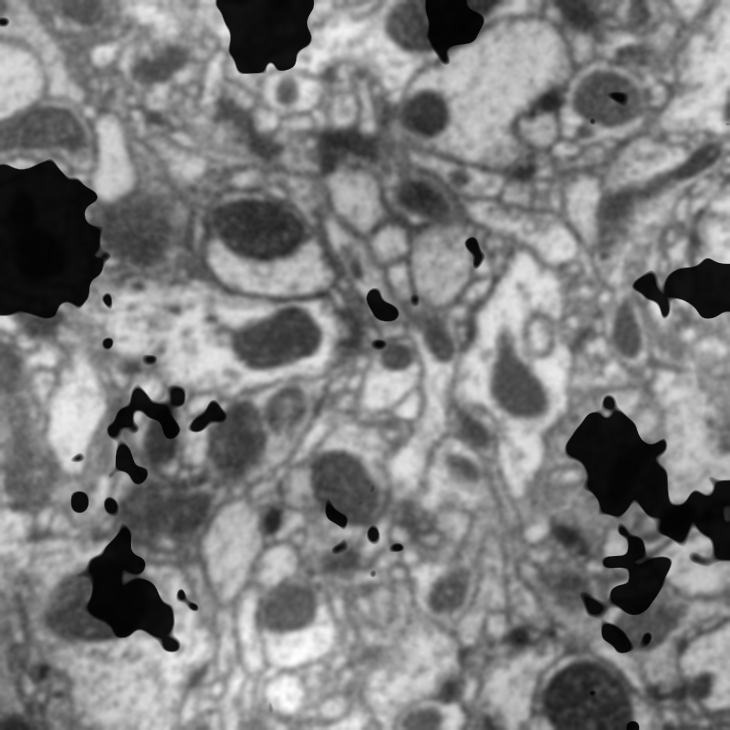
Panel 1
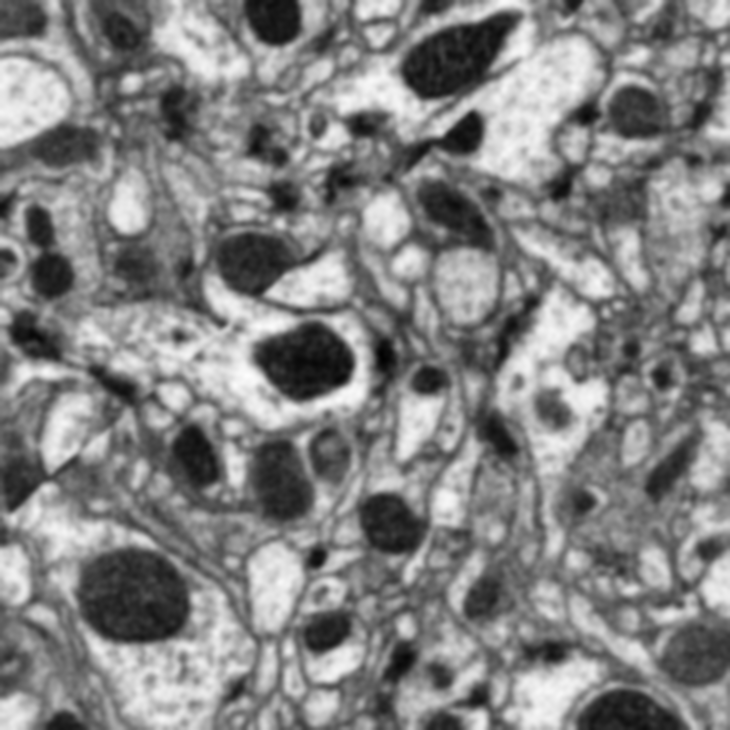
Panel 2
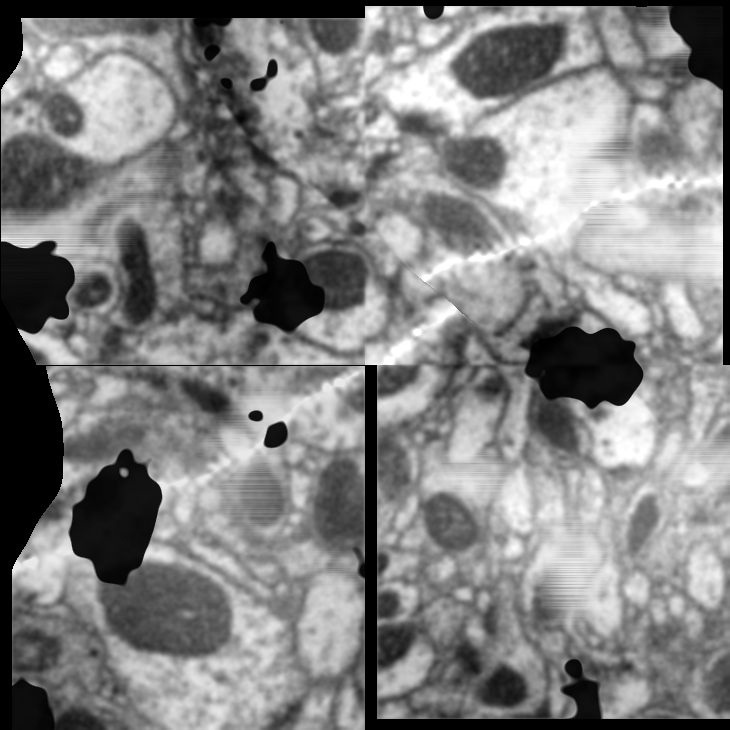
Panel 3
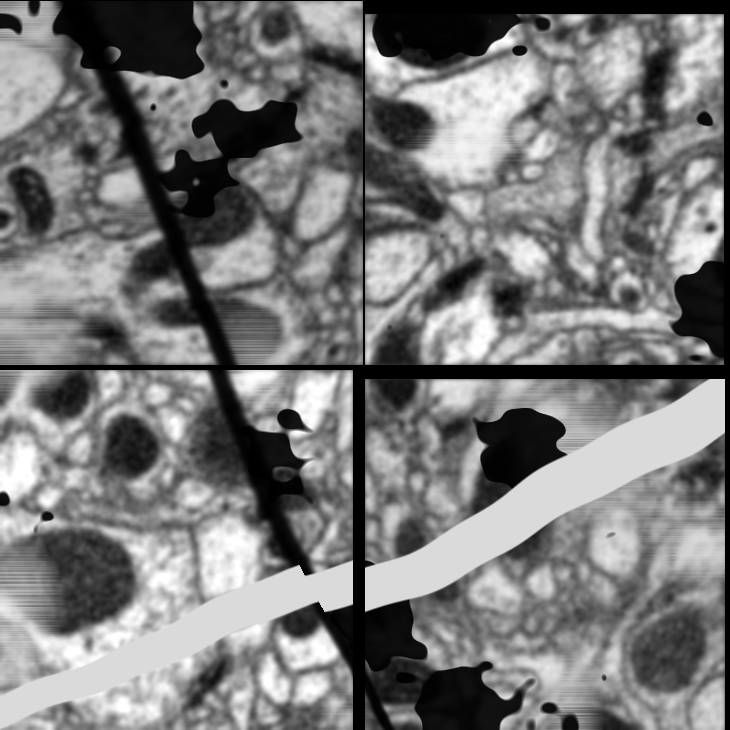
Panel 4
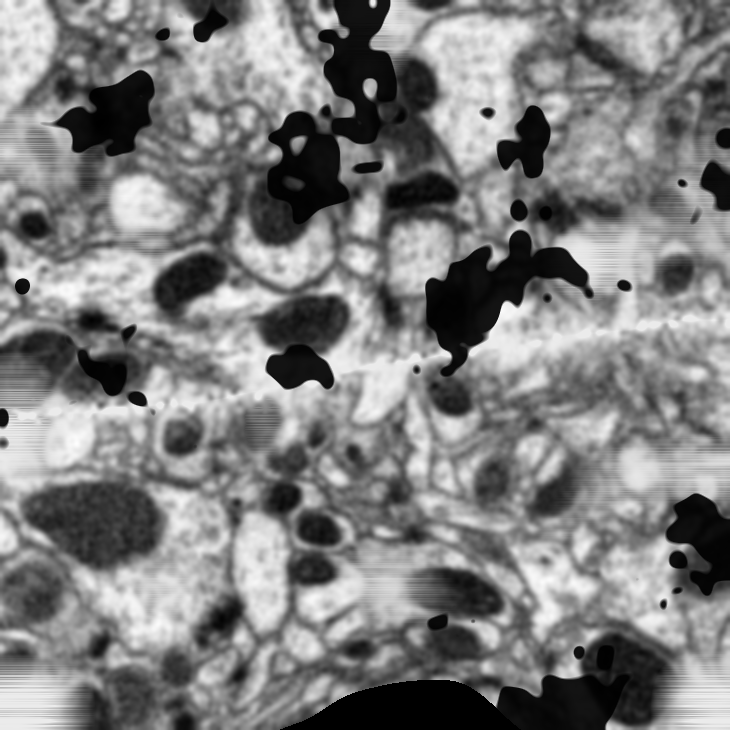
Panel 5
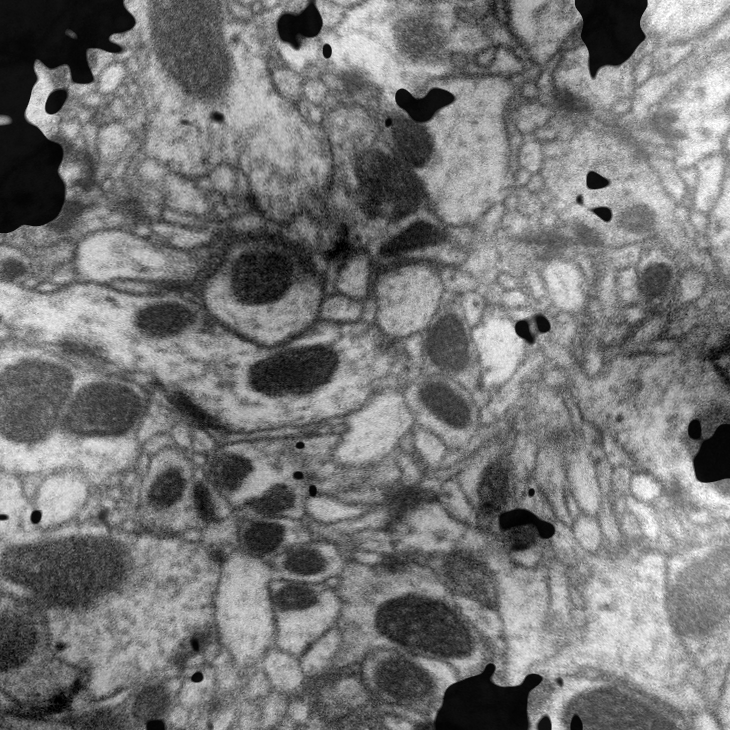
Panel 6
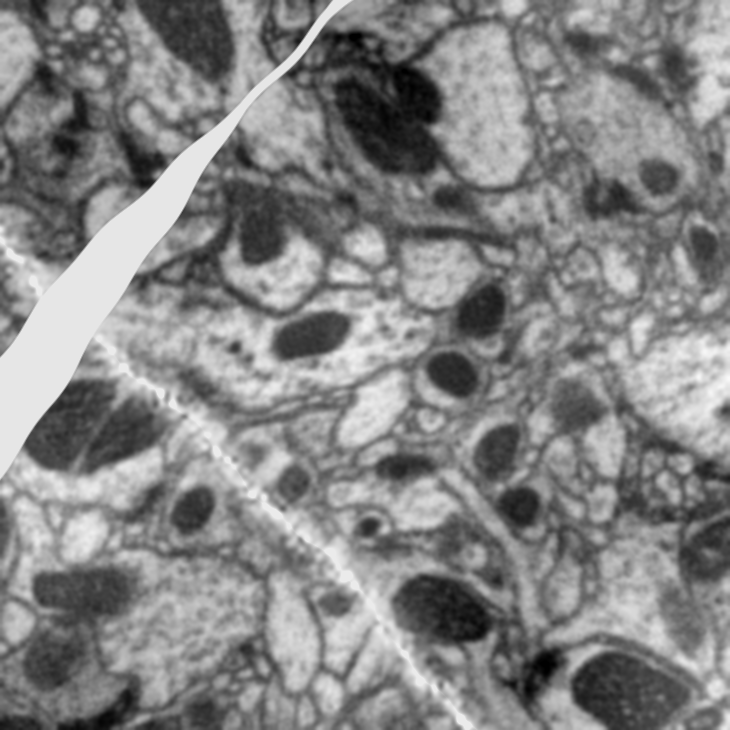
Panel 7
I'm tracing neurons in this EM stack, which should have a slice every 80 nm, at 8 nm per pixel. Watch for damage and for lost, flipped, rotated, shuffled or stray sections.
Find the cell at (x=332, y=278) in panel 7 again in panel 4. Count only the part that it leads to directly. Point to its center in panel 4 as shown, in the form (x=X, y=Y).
(x=313, y=270)

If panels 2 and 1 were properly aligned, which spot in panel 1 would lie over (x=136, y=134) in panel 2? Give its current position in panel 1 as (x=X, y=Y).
(x=108, y=110)

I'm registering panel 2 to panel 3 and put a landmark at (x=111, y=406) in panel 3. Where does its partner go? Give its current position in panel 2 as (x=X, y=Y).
(x=20, y=390)

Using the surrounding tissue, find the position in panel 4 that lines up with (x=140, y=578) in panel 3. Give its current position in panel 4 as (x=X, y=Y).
(x=40, y=557)

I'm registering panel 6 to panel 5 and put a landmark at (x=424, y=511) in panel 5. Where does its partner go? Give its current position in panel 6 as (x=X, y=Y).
(x=424, y=534)

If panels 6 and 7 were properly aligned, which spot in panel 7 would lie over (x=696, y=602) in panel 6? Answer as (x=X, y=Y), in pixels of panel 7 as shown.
(x=705, y=561)

